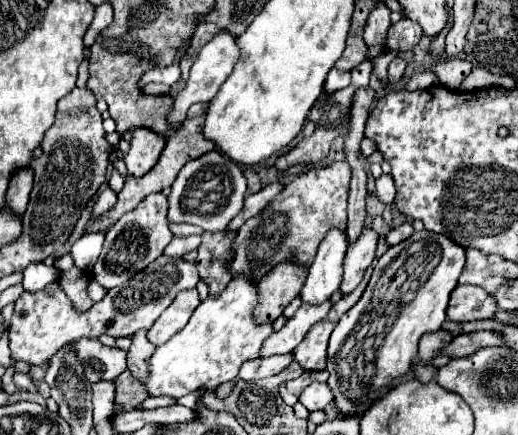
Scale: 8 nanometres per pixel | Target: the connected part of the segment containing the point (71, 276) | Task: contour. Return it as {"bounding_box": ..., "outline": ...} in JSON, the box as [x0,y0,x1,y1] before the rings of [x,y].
{"bounding_box":[58,268,92,312],"outline":[[[72,268],[70,272],[64,272],[58,280],[60,288],[66,292],[66,296],[72,300],[74,310],[76,312],[86,312],[92,306],[92,300],[86,294],[86,286],[88,286],[90,274],[78,268]]]}

